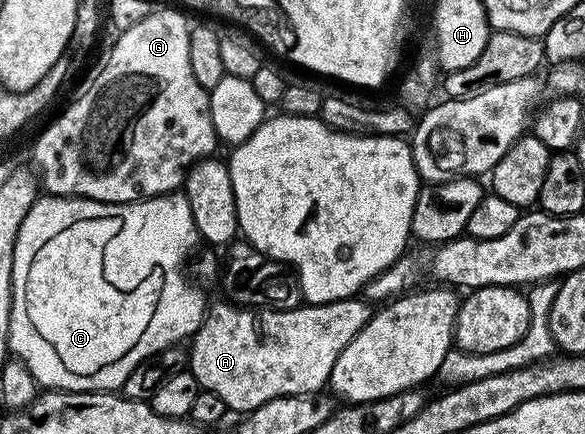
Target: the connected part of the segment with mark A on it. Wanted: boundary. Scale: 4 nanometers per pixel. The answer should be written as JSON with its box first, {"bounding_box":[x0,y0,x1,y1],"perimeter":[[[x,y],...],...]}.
{"bounding_box":[188,297,374,415],"perimeter":[[[355,297],[331,301],[330,304],[307,303],[293,309],[253,309],[223,303],[207,310],[200,330],[192,334],[188,351],[188,369],[196,377],[201,389],[214,391],[222,403],[237,415],[253,413],[262,403],[279,397],[303,397],[306,393],[321,392],[328,385],[338,355],[350,339],[362,331],[374,309],[367,300]]]}

